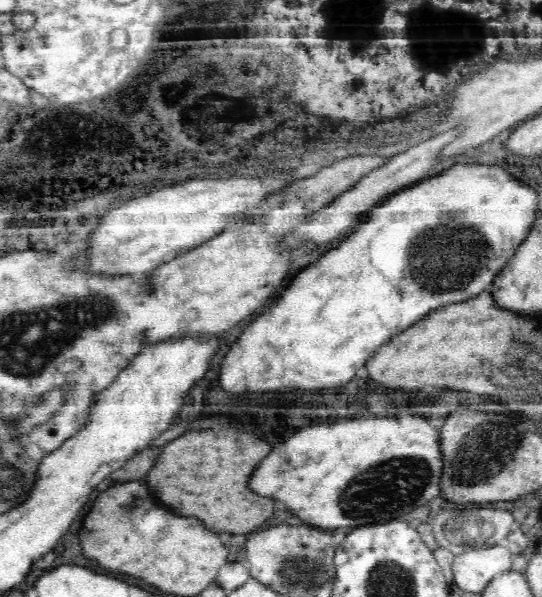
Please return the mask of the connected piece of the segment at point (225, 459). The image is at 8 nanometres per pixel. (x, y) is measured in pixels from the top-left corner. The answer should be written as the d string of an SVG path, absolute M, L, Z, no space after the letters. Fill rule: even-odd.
M235 429L189 433L171 443L161 449L155 467L147 473L149 491L161 505L169 507L177 515L195 515L209 531L229 531L237 535L257 529L273 515L273 501L263 499L247 489L247 479L251 477L251 471L255 471L257 461L261 463L261 459L269 455L271 445L263 443L255 435ZM207 491L215 491L215 495L209 495Z

